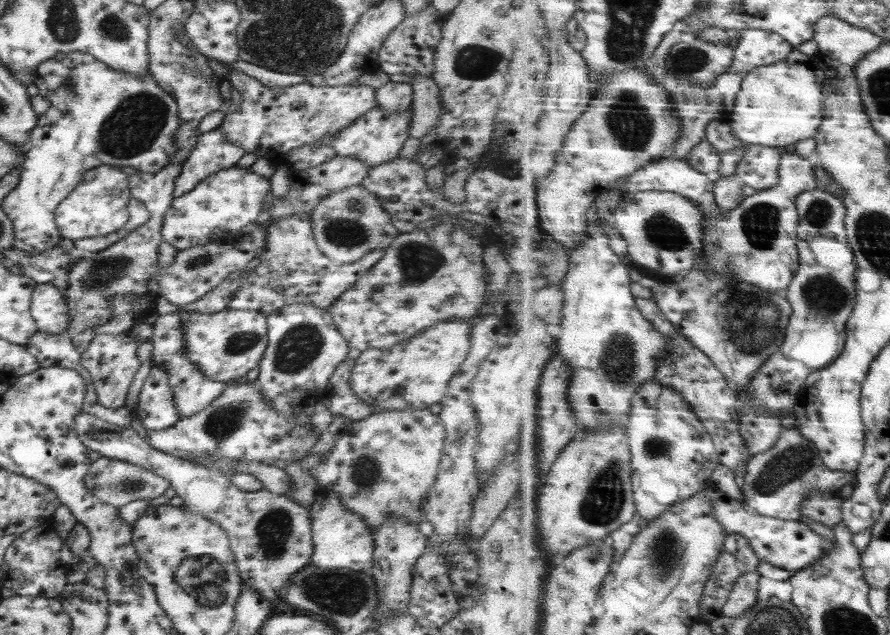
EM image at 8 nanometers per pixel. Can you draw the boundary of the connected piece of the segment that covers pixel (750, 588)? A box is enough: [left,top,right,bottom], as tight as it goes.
[723,570,762,616]

